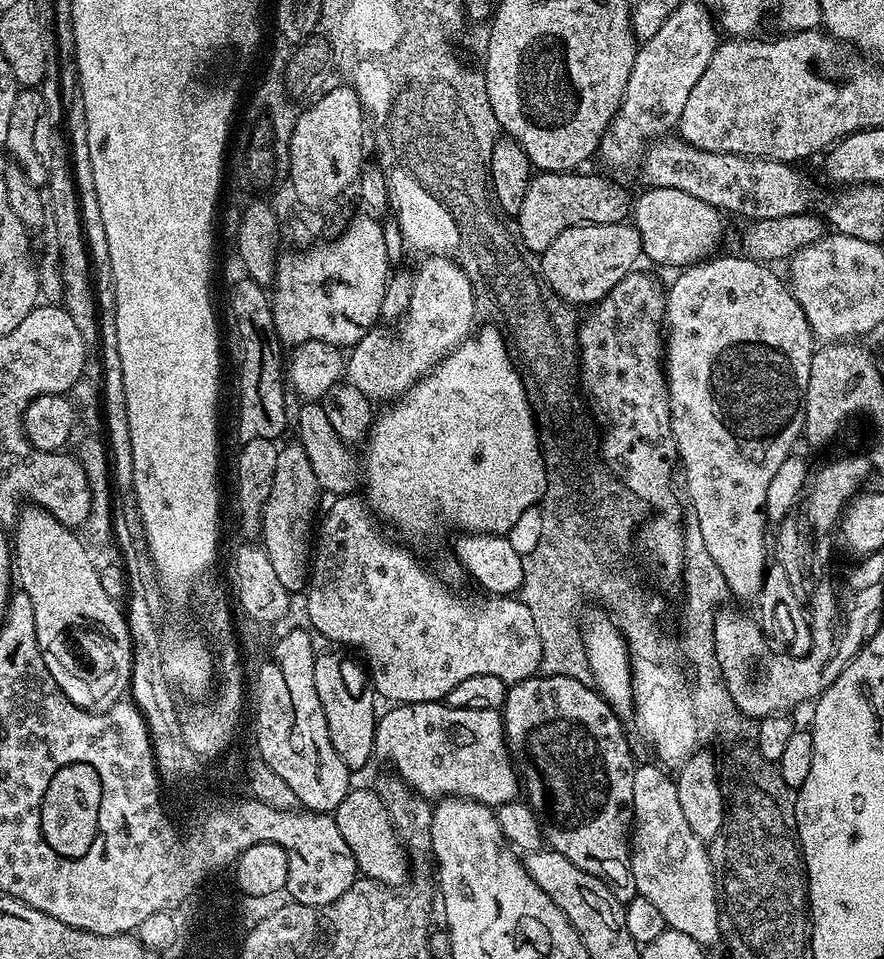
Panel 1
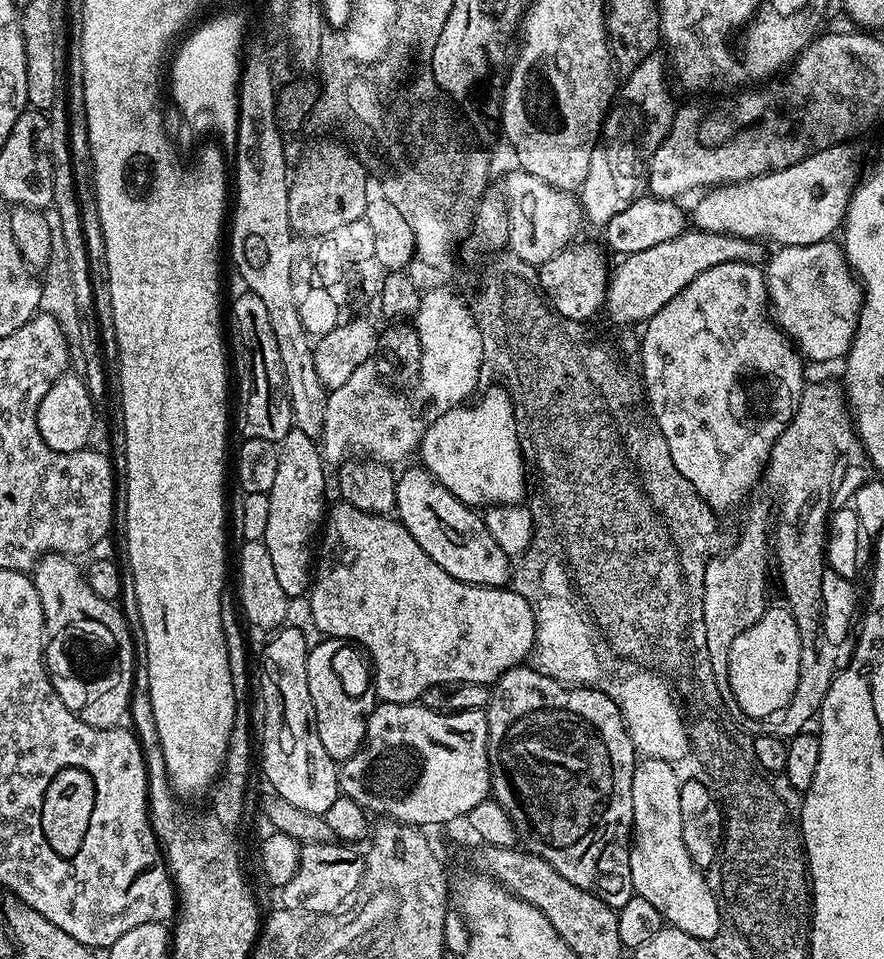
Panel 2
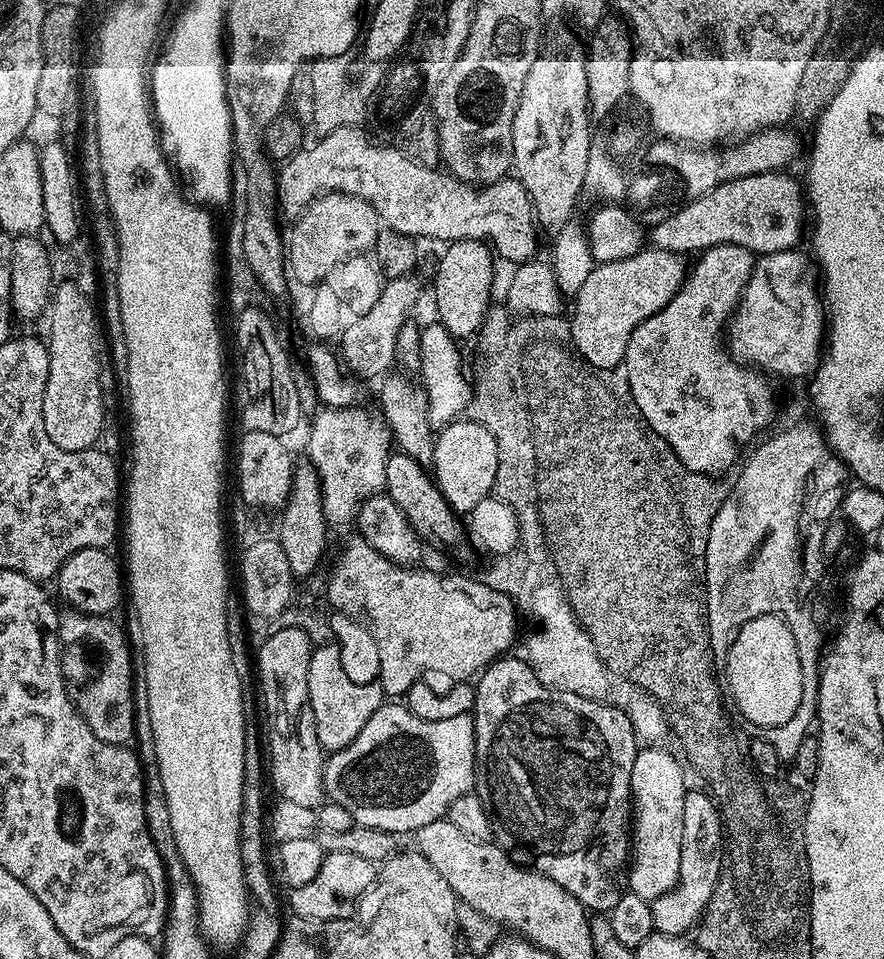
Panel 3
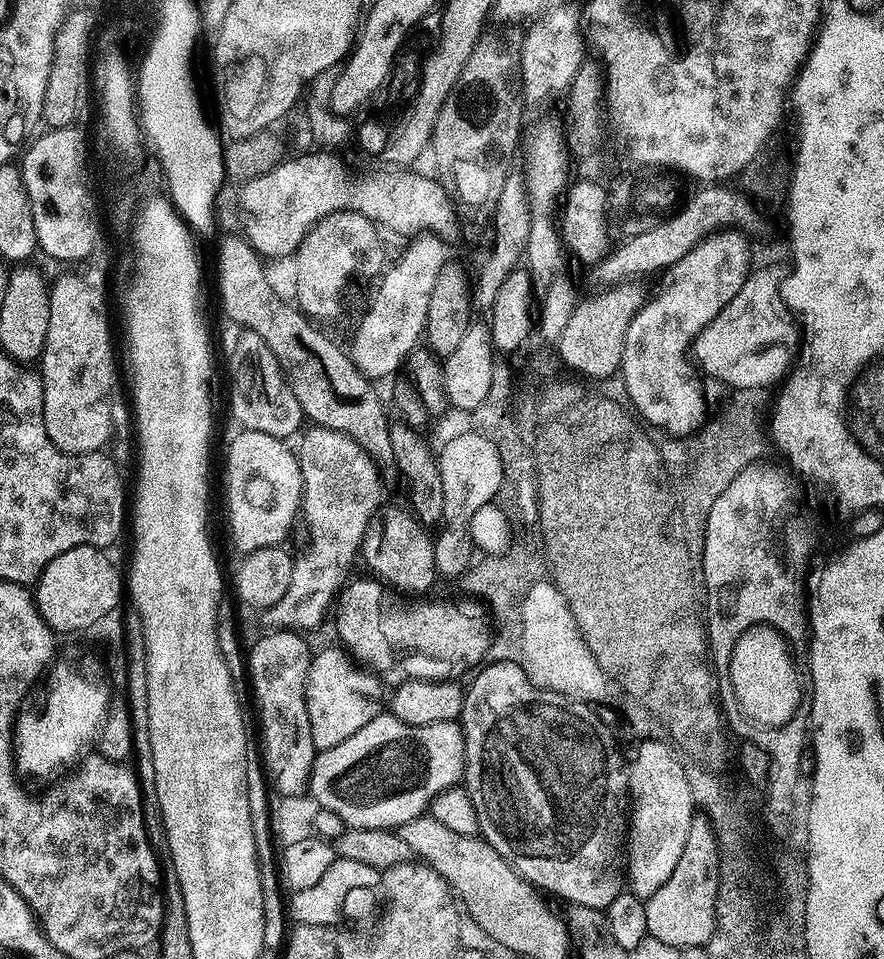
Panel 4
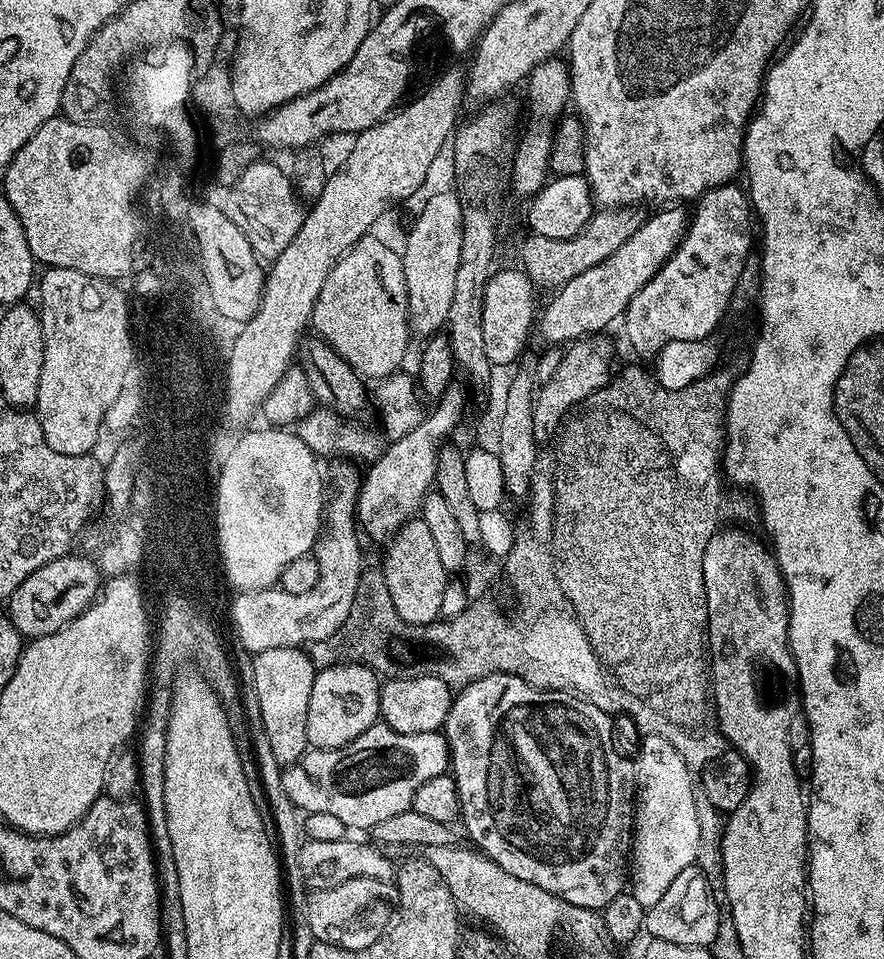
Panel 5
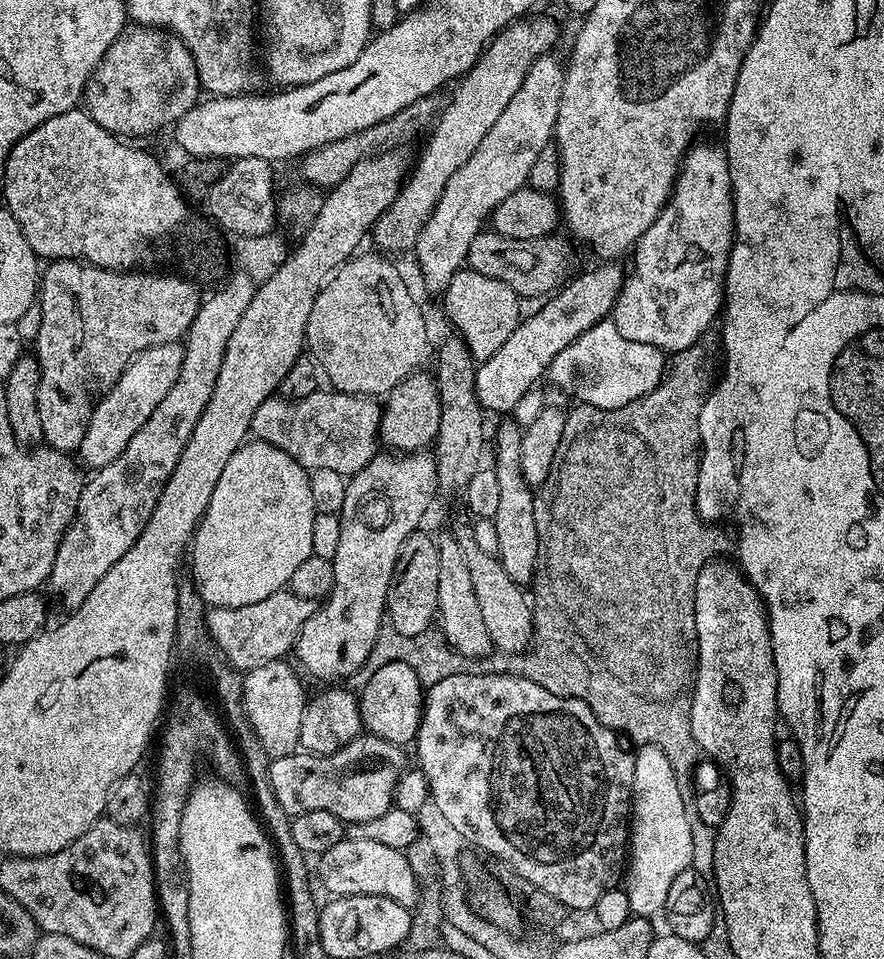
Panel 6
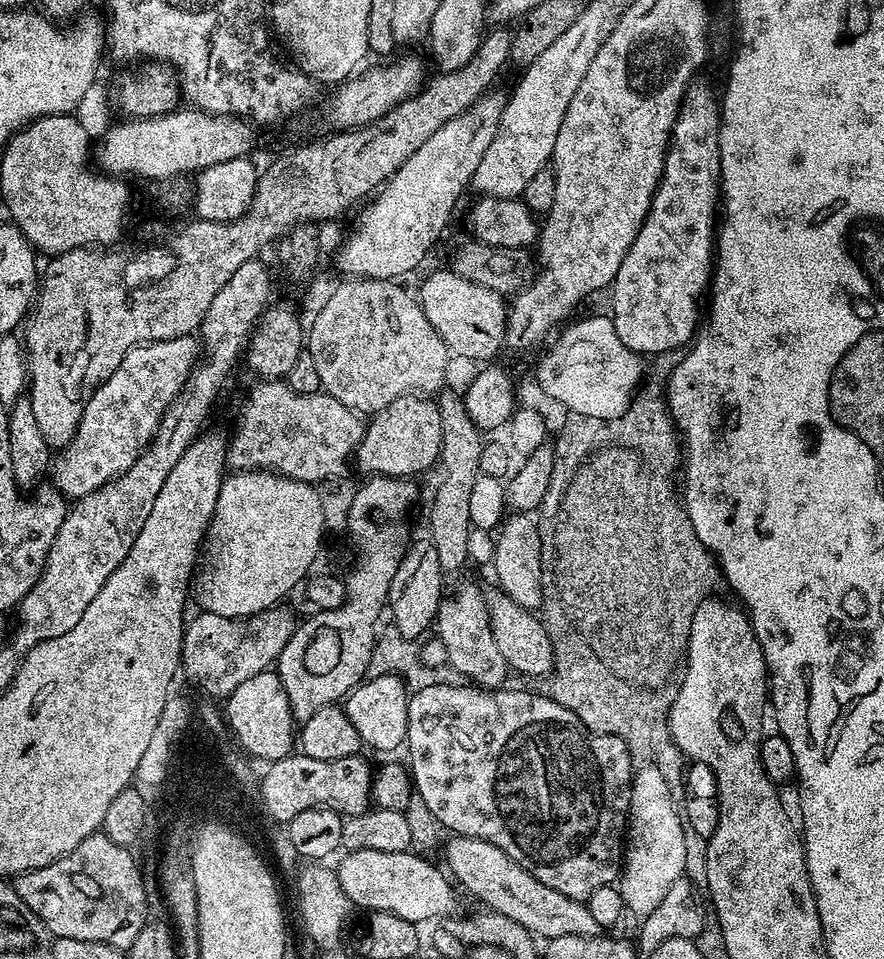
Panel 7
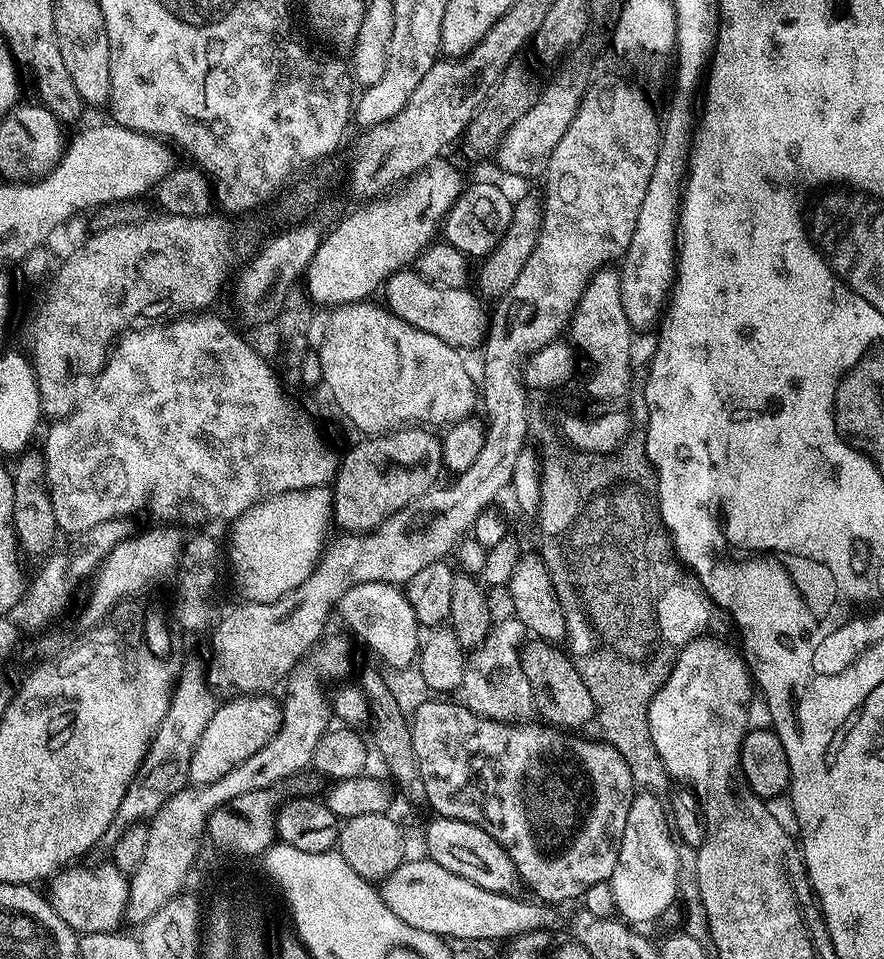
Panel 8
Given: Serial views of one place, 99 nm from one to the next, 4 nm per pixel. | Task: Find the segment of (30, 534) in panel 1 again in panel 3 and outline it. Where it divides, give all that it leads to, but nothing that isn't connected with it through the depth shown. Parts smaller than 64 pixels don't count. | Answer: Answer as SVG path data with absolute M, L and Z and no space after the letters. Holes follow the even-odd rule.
M75 610L65 613L60 616L58 629L60 670L74 693L76 710L90 726L94 738L102 738L102 742L111 744L127 745L134 736L134 655L124 641L125 629L121 625L120 629L108 616L91 616Z

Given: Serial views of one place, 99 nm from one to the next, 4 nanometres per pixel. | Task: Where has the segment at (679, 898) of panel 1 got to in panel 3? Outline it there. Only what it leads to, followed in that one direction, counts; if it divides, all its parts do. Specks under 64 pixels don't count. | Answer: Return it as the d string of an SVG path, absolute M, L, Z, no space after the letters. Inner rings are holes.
M644 746L637 751L632 767L634 827L631 829L630 871L627 887L638 898L657 900L678 882L678 858L682 842L682 802L686 773L666 748Z

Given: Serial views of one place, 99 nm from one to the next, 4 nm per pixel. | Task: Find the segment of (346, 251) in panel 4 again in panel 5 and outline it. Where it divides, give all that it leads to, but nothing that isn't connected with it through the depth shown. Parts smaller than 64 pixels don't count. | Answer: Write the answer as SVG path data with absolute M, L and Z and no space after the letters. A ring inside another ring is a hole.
M376 234L360 239L324 279L322 290L314 302L310 321L315 335L333 348L365 381L379 382L385 376L401 371L404 355L408 352L410 321L408 314L407 280L403 276L401 253L383 244Z

